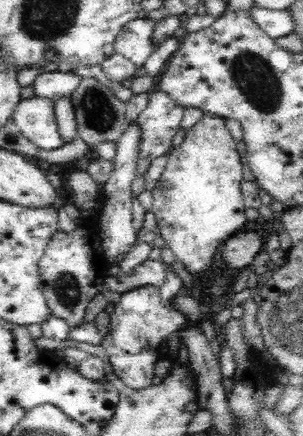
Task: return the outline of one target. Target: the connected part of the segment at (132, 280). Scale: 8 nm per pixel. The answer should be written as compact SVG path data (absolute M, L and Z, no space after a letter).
M147 259L137 265L132 272L132 275L122 280L118 280L114 276L106 277L103 281L103 287L122 294L133 291L133 289L139 289L139 287L147 287L147 285L154 285L159 288L165 281L165 266L159 260Z

